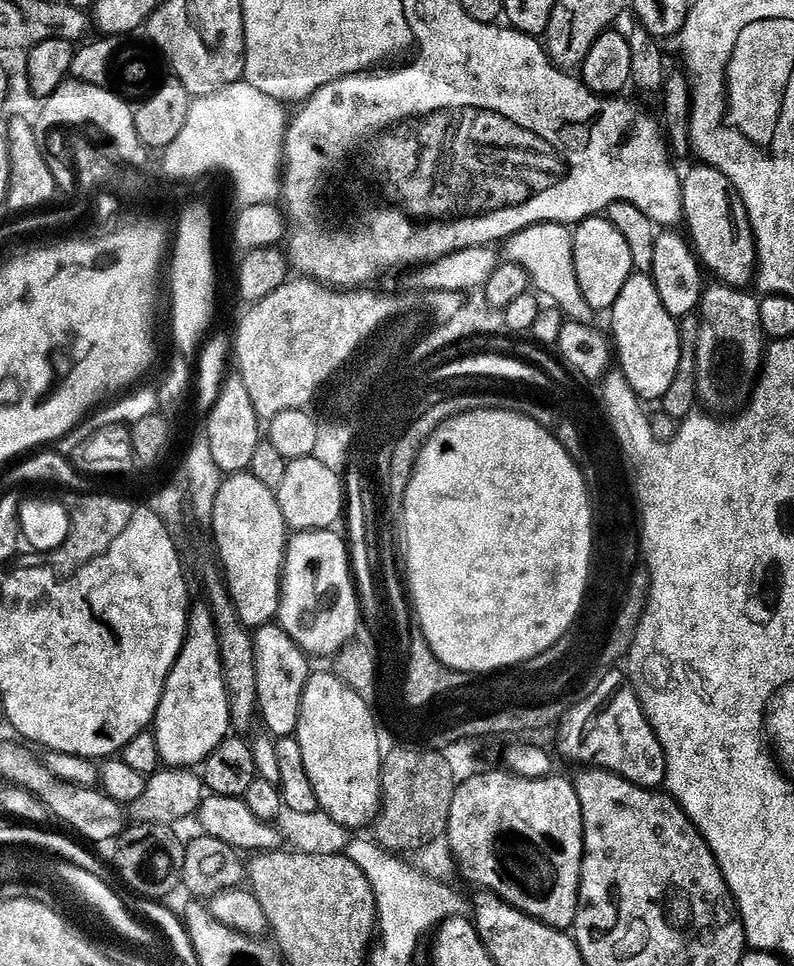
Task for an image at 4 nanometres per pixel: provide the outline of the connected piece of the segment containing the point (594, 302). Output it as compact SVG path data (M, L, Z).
M603 215L589 216L587 220L575 225L572 233L574 246L574 270L578 274L578 286L582 290L582 298L591 306L593 313L607 313L618 302L622 294L622 286L634 275L630 245L622 233L614 230Z

